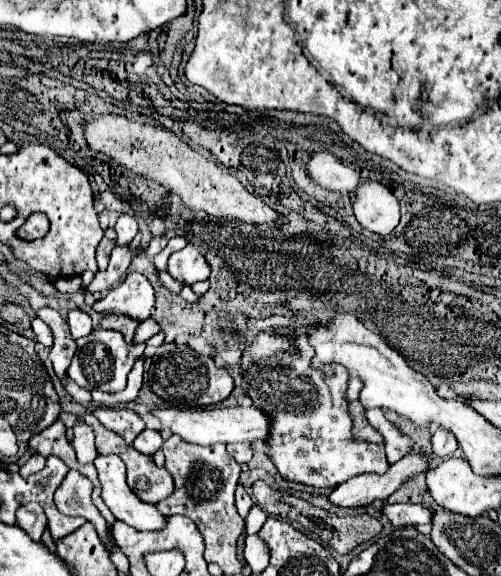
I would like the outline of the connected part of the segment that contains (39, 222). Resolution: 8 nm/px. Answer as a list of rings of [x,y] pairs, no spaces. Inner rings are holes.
[[[34,213],[34,215],[28,217],[24,227],[18,231],[18,235],[20,235],[20,239],[40,239],[40,237],[46,235],[46,231],[48,231],[46,215]]]

